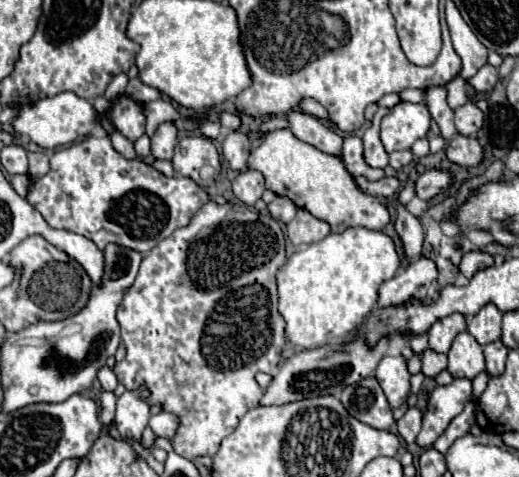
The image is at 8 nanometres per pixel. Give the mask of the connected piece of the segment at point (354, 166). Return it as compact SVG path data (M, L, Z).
M354 134L344 136L344 146L342 146L340 158L342 158L346 170L354 178L364 176L368 180L380 180L384 176L382 170L376 170L376 168L372 168L372 166L368 166L364 162L364 156L362 156L362 140L358 136L354 136Z

